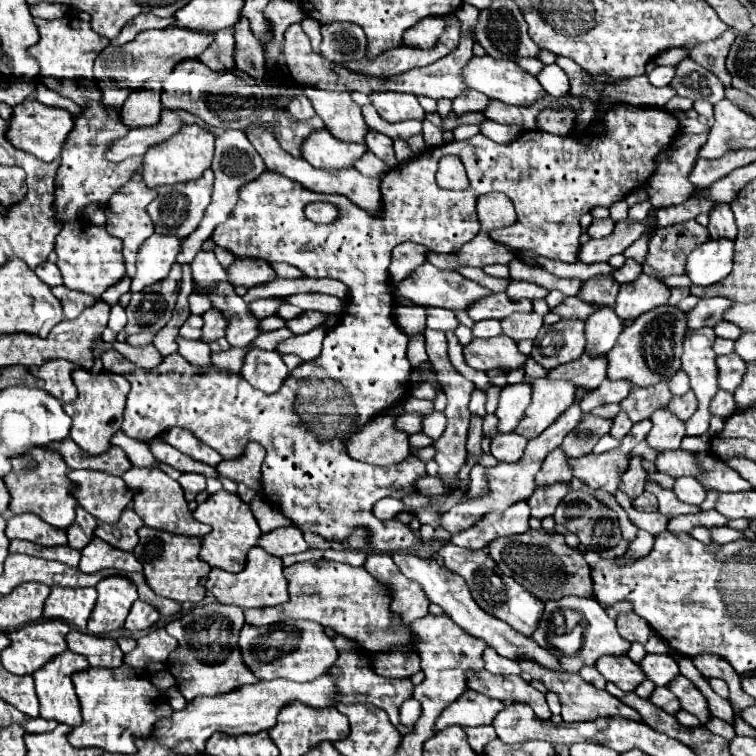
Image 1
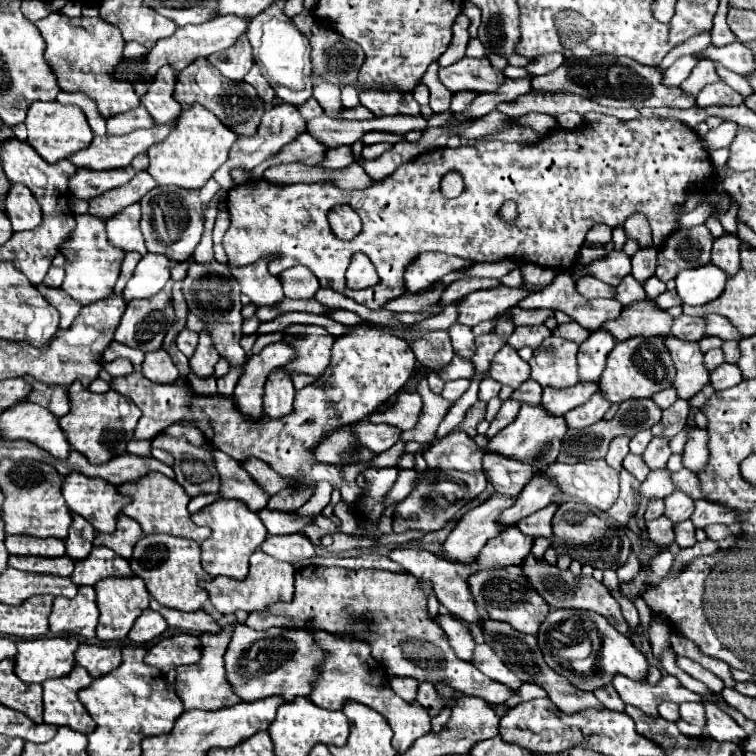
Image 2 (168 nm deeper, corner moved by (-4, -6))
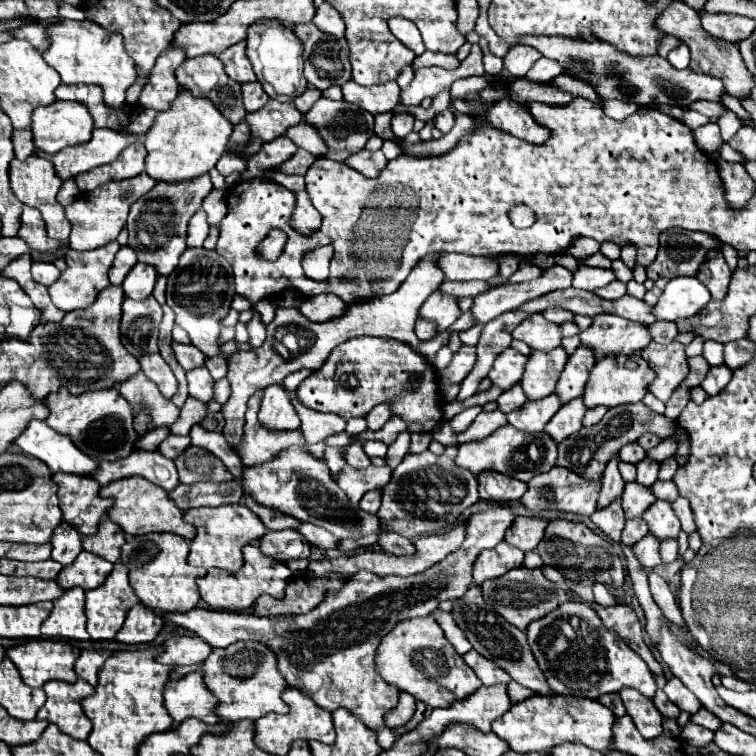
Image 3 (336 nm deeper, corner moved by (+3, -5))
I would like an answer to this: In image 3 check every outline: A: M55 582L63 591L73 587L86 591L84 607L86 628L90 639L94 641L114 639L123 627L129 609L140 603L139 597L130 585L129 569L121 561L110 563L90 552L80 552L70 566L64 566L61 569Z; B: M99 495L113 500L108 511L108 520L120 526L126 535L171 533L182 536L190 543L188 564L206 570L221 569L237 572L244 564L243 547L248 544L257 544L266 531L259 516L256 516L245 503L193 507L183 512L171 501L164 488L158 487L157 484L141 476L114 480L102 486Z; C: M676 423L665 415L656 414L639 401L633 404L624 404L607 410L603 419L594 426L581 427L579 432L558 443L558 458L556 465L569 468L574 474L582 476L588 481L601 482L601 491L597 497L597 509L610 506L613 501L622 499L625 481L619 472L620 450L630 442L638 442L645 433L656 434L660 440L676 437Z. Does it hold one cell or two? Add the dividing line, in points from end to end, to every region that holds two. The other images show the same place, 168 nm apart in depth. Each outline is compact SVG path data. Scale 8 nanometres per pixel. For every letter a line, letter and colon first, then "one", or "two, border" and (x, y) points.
A: two, border (114, 563), (104, 581), (97, 587), (86, 591)
B: two, border (184, 512), (182, 519), (195, 528), (195, 534), (189, 542)
C: two, border (618, 456), (612, 456), (608, 460), (601, 473), (601, 481)

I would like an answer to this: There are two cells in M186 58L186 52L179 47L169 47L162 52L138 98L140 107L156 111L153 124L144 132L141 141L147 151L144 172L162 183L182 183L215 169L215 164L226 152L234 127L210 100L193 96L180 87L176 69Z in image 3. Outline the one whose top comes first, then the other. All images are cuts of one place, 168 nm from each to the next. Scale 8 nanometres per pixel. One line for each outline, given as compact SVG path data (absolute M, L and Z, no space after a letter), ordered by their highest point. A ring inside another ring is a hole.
M169 47L156 60L148 73L145 86L141 89L138 101L140 107L158 112L169 110L180 92L176 69L187 58L186 52L179 47Z
M181 88L169 110L156 113L153 124L143 134L141 142L147 151L144 172L162 183L182 183L208 174L226 152L233 127L210 100Z

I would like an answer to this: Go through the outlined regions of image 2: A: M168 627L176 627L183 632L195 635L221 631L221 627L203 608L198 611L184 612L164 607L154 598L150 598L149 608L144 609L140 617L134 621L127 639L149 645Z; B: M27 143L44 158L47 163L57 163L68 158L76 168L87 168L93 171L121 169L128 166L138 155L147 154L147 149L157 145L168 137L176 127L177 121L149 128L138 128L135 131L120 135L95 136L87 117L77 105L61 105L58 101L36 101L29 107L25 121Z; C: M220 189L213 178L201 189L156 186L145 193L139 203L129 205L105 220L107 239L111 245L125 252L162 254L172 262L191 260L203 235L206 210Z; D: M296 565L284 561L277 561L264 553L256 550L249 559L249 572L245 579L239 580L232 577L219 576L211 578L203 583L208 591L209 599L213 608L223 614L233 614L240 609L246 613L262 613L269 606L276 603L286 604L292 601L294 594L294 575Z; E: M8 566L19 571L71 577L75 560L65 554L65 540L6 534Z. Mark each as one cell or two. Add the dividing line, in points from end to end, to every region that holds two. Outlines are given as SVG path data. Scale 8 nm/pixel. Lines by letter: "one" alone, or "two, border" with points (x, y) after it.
A: two, border (149, 608), (155, 610), (169, 626)
B: two, border (94, 135), (86, 147), (66, 157)
C: two, border (139, 201), (141, 210), (139, 226), (147, 251)
D: one
E: two, border (9, 554), (49, 557), (64, 555)

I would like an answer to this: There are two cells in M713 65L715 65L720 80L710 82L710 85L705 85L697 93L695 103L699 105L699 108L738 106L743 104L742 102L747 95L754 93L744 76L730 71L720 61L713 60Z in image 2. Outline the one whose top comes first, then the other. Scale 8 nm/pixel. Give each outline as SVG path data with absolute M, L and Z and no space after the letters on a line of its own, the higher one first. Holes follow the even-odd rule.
M713 60L713 65L715 65L720 80L726 82L729 87L732 87L736 92L739 92L740 95L744 96L744 98L746 98L747 95L754 93L752 87L750 87L744 76L740 76L739 73L730 71L730 69L724 67L720 61Z
M721 80L710 82L695 97L699 108L713 106L738 106L743 104L744 96L736 92L726 82Z

